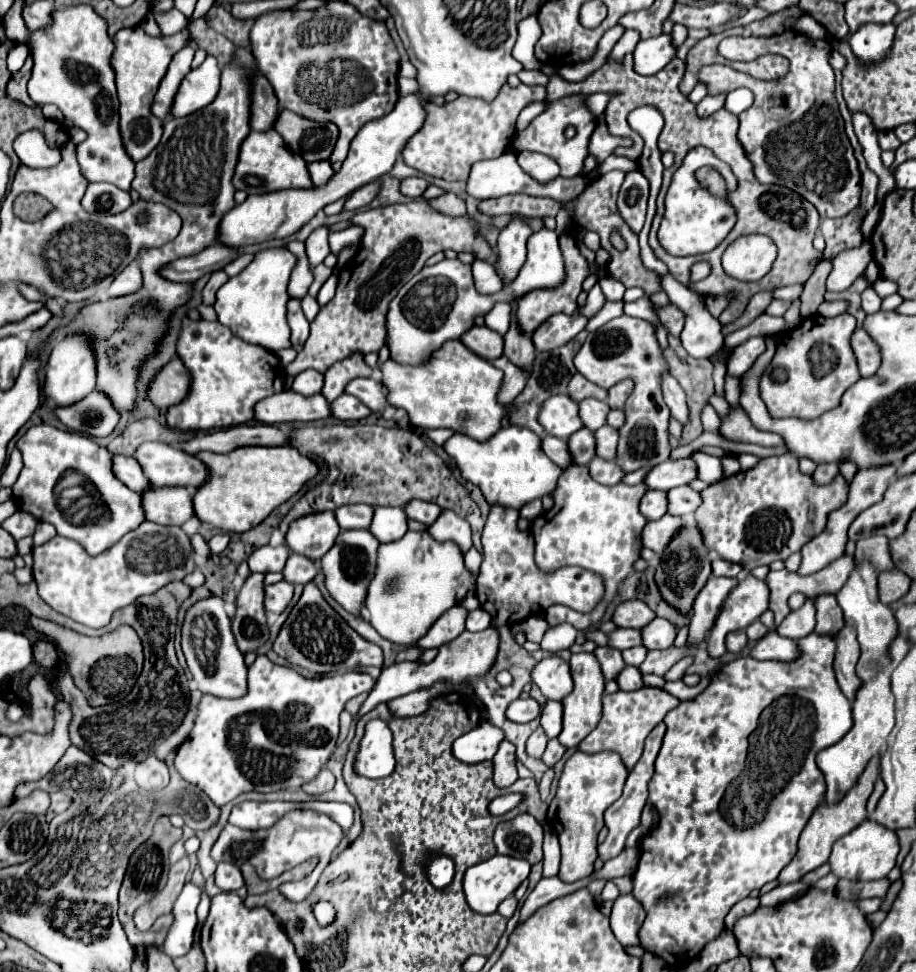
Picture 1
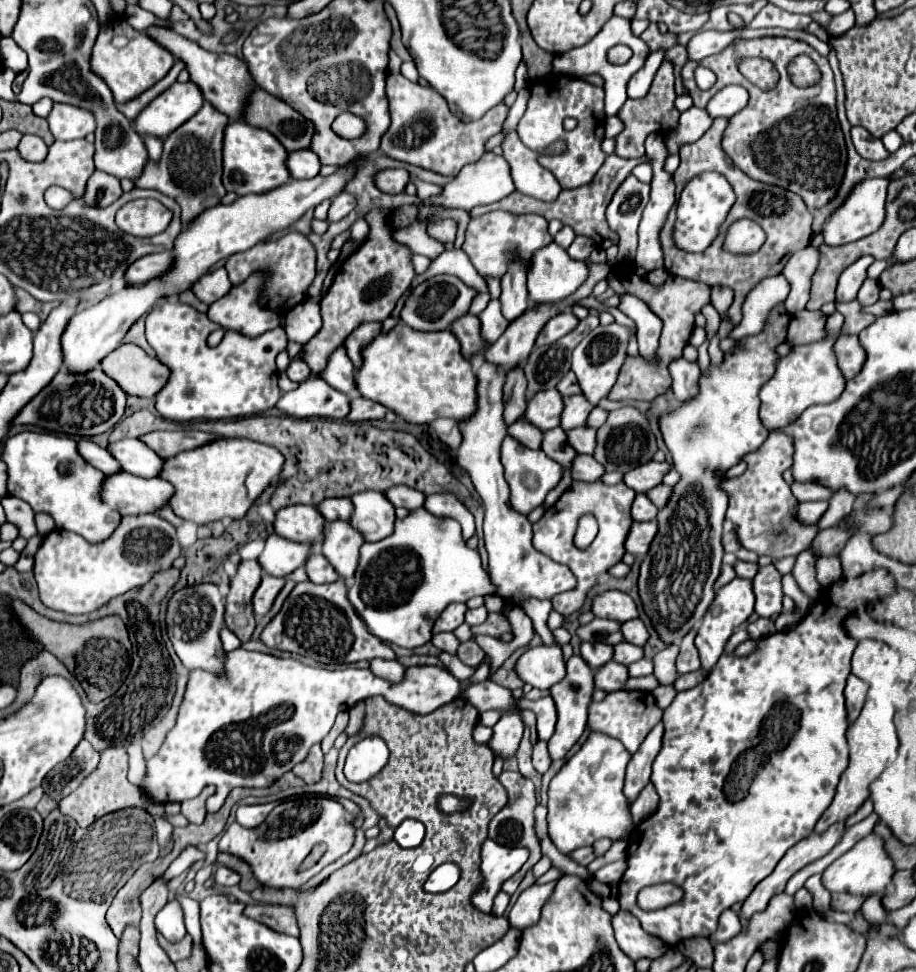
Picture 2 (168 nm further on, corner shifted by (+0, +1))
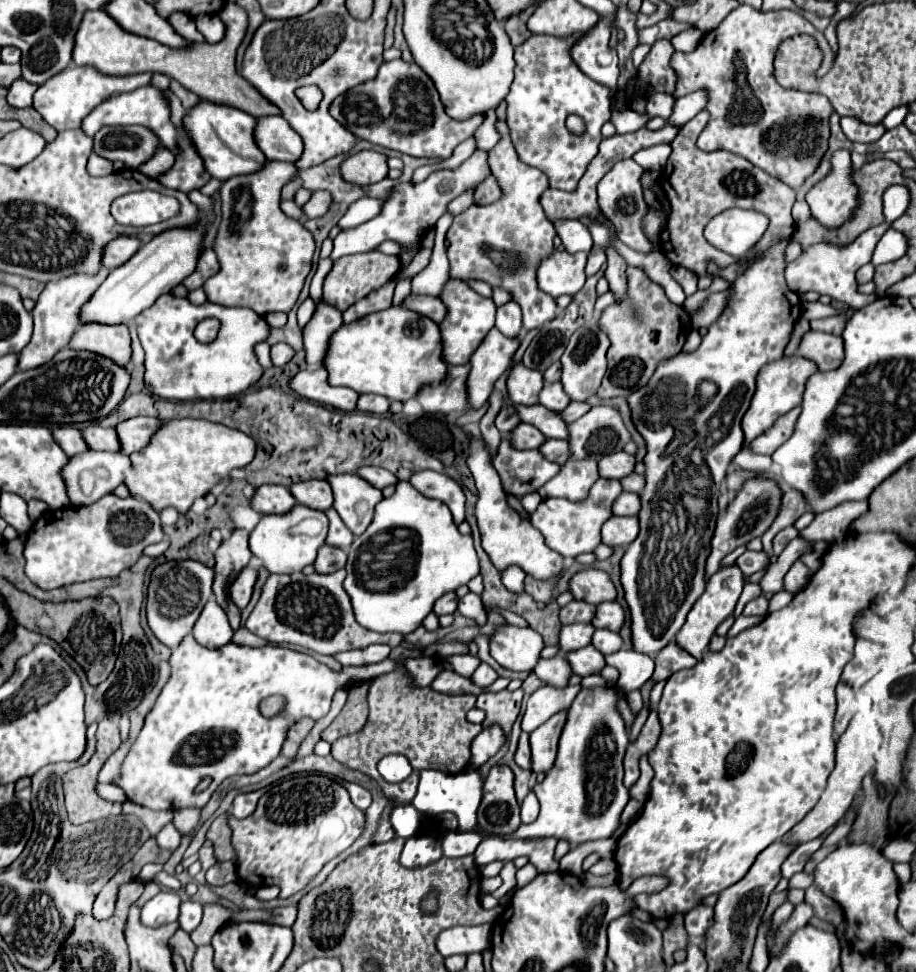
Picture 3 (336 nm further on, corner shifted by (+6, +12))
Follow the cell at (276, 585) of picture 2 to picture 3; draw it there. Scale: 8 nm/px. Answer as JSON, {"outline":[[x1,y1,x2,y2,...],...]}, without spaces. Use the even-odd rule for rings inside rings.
{"outline":[[245,566,245,570,239,574,239,578,229,586,229,596,241,610,249,604,255,582,257,582,257,570,251,566]]}

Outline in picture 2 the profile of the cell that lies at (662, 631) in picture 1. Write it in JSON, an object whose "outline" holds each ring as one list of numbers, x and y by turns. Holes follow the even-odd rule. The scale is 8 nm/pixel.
{"outline":[[633,619,633,621,625,621,621,623,621,633,623,633,623,639,627,643,633,643,633,645,645,645,649,633,647,633,647,627,641,623,641,619]]}

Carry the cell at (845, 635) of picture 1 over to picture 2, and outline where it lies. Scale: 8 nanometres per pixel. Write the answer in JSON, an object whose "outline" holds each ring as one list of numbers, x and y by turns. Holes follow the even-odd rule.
{"outline":[[849,675,847,679,847,687,845,687,845,699,847,699,847,719,849,723,853,723,861,709,863,709,863,703,865,703,865,697,867,697,867,685,865,681,861,681,859,677,855,675]]}

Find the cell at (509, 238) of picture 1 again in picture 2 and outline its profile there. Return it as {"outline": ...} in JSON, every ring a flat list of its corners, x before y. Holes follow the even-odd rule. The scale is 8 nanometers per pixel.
{"outline":[[513,263,509,271,501,279,501,313,511,323,517,317,521,317,529,309,529,297,525,287,525,273,527,269,521,263]]}

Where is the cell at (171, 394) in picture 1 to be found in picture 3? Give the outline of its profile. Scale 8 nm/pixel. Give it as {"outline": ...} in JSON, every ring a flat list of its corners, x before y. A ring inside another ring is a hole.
{"outline":[[85,324,75,332,69,346,75,350,89,350,93,354,101,354,121,368,127,368,131,362,131,336,129,328,123,324,119,326]]}

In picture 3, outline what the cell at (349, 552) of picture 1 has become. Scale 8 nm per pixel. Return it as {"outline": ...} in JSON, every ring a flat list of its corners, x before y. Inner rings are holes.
{"outline":[[329,508,325,514,329,518,329,534,325,538,325,544,341,548,341,550,349,550,349,546,353,542,351,530,343,524,343,520,339,518,339,514,333,508]]}

